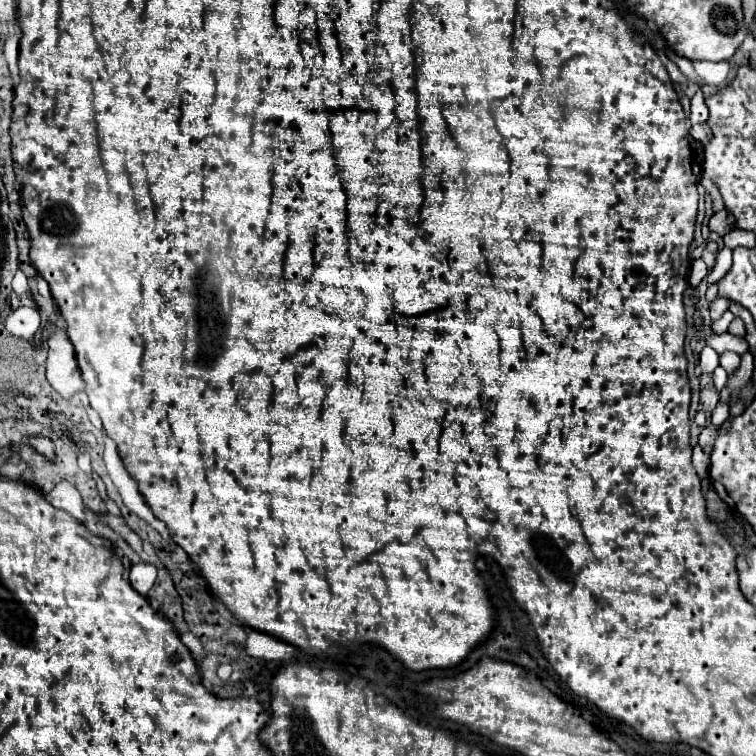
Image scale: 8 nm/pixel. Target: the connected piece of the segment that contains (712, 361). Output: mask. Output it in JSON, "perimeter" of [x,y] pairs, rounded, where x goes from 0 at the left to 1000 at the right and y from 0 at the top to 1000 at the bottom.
{"perimeter":[[[930,459],[930,464],[927,464],[927,475],[925,475],[925,483],[927,483],[927,488],[930,491],[935,491],[935,493],[943,493],[943,488],[951,483],[951,470],[946,467],[946,462],[940,462],[940,459]]]}

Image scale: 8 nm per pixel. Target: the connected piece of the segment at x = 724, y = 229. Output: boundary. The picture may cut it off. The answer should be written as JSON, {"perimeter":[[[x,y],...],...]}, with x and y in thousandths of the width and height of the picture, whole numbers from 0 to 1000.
{"perimeter":[[[962,279],[946,282],[946,284],[940,287],[940,292],[938,292],[938,303],[946,306],[946,308],[951,308],[954,313],[962,311],[970,300],[972,300],[972,290],[970,290],[970,284],[962,282]]]}

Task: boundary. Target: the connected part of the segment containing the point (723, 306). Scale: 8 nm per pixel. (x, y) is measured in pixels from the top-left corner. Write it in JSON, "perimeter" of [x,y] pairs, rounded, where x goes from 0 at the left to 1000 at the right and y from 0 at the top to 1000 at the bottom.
{"perimeter":[[[948,393],[948,396],[938,403],[938,409],[940,409],[940,422],[946,425],[946,422],[951,422],[951,419],[964,409],[964,396],[962,396],[962,393]]]}

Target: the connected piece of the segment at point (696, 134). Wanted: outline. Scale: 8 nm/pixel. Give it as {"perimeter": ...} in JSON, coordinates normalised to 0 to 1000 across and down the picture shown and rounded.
{"perimeter":[[[925,163],[925,165],[914,168],[914,179],[917,179],[917,184],[933,192],[940,185],[942,173],[935,163]]]}

